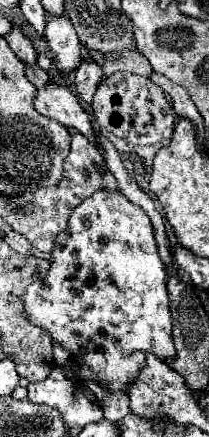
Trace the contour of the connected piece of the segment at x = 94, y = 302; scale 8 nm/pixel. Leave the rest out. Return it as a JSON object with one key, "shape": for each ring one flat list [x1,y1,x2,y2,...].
{"shape":[[96,191,72,211,68,229,56,237,50,255,46,277,30,285,22,295,24,315,32,325,44,329,54,343,88,365,98,375,100,385,112,391,128,391,130,383,146,365,146,353,154,353,162,361,176,357,166,289,168,273,158,255,150,217,138,205,132,205,122,193]]}

